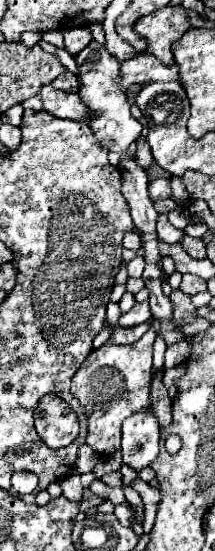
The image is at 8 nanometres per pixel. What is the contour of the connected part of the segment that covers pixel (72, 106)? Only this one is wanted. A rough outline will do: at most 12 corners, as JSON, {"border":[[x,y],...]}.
{"border":[[46,85],[44,111],[72,121],[90,121],[92,111],[78,93]]}

